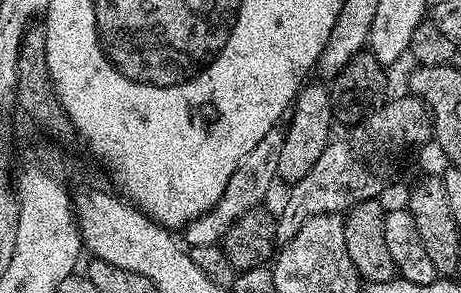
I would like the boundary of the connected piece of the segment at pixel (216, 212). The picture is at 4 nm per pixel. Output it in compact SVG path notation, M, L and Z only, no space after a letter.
M279 126L270 129L246 157L238 161L238 169L230 177L226 185L224 195L214 204L212 210L202 213L194 221L190 221L182 231L182 238L189 248L198 245L210 245L211 243L219 244L224 235L242 217L242 213L250 213L250 209L261 206L268 195L268 190L272 187L272 182L278 179L278 156L282 154L282 145L284 144L284 131Z

